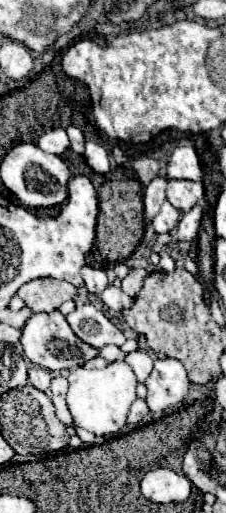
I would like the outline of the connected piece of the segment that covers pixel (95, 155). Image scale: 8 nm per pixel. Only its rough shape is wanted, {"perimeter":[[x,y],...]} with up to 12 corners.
{"perimeter":[[85,143],[85,160],[97,174],[111,170],[109,151]]}

